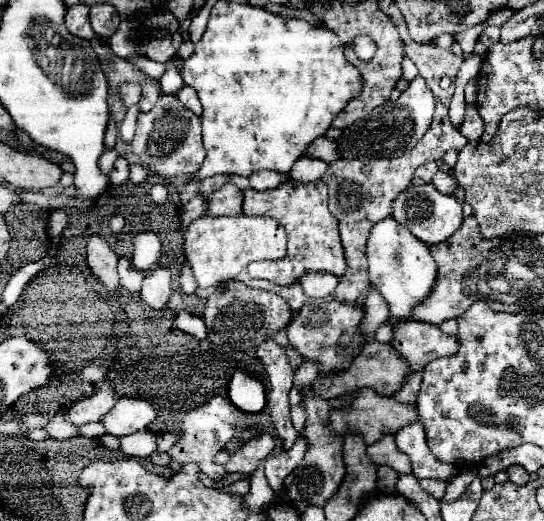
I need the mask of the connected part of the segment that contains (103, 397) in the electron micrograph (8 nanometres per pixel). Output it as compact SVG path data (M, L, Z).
M102 387L100 391L96 391L94 395L90 397L84 397L80 401L76 401L72 407L70 407L70 421L74 425L80 425L80 423L90 423L90 421L100 421L100 417L104 413L108 413L114 403L116 403L116 395L108 389L108 387Z

